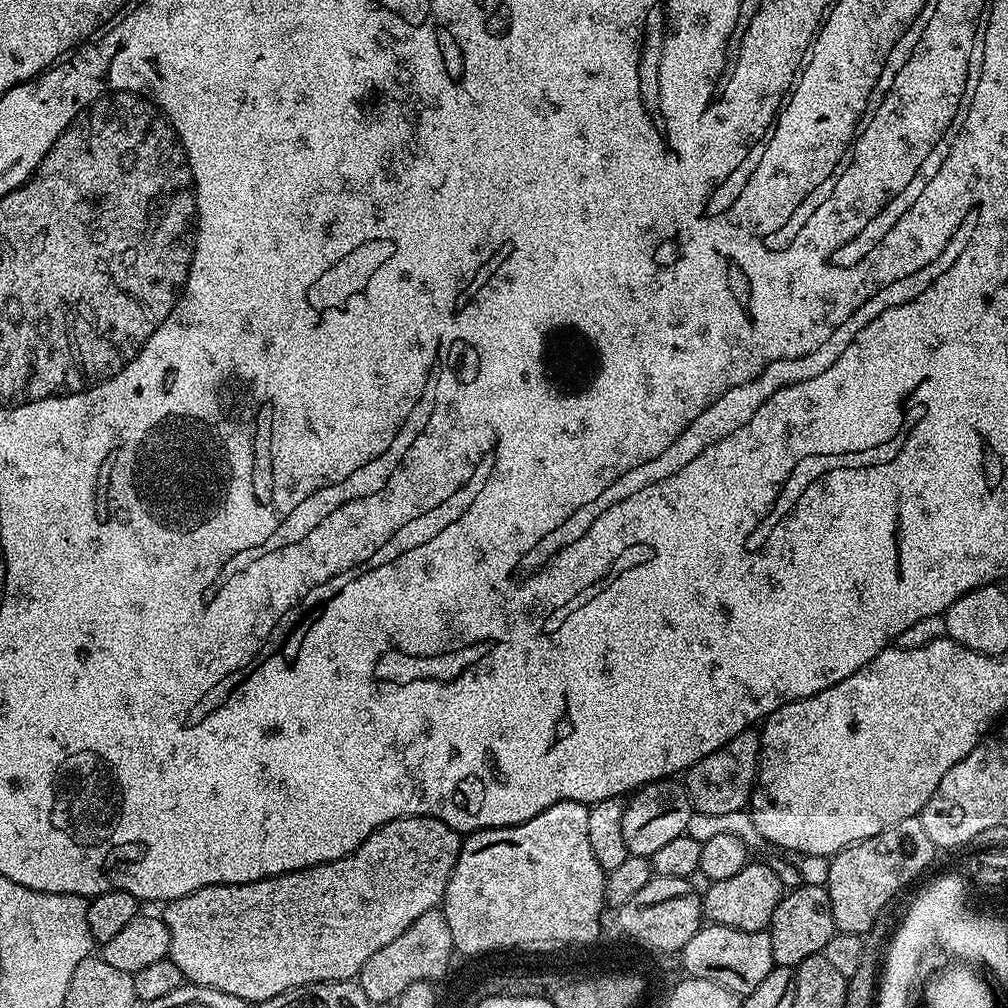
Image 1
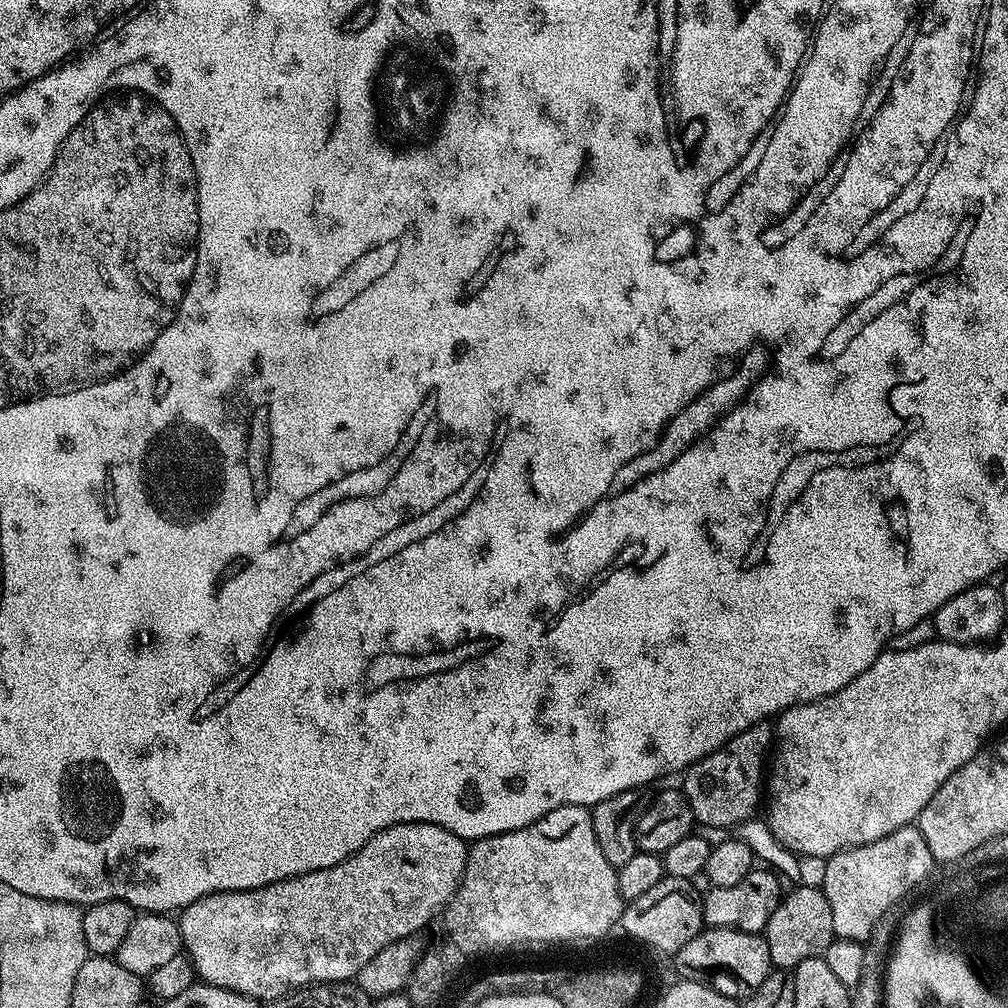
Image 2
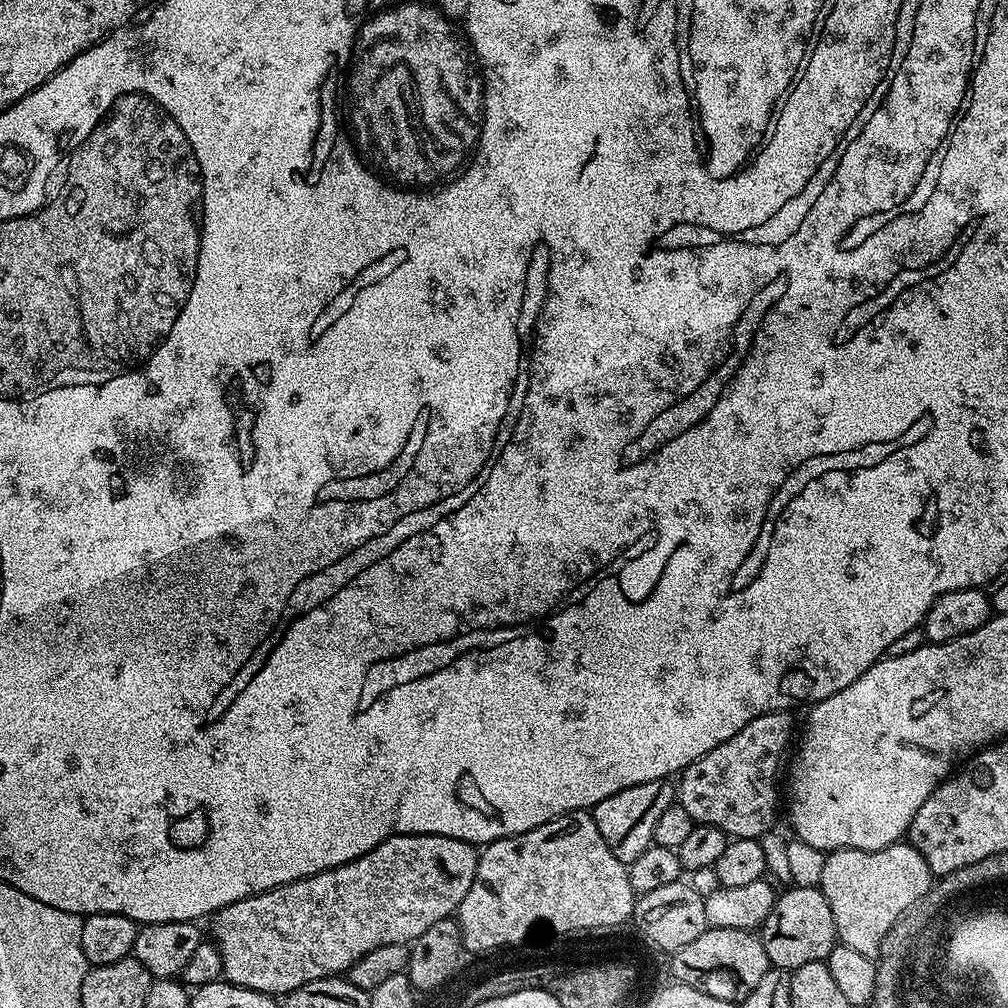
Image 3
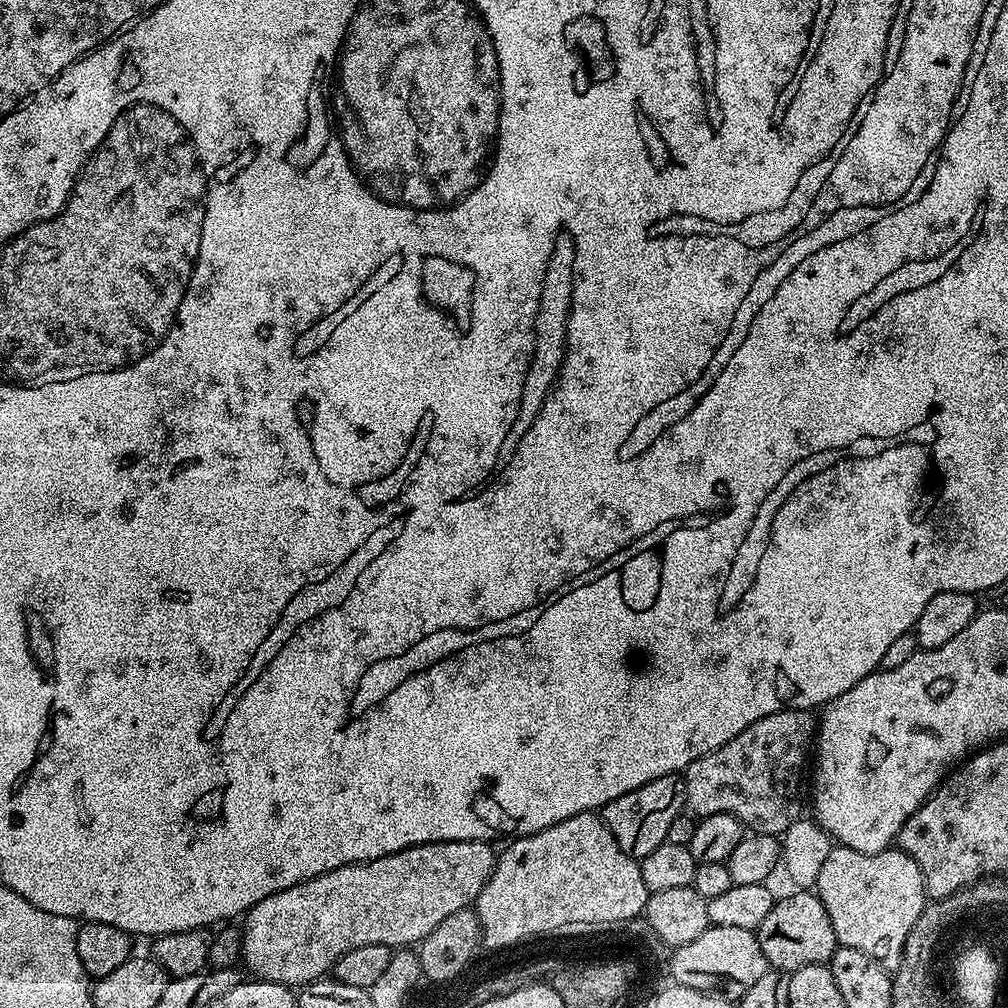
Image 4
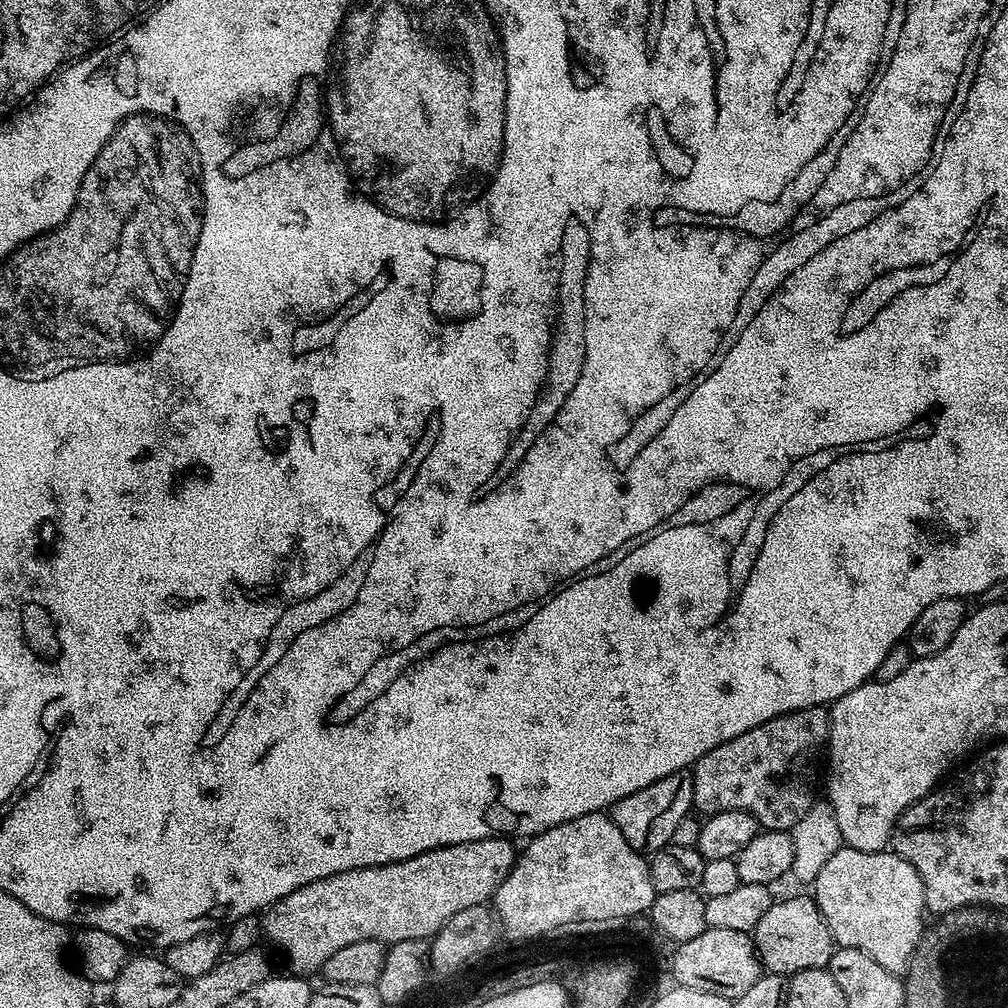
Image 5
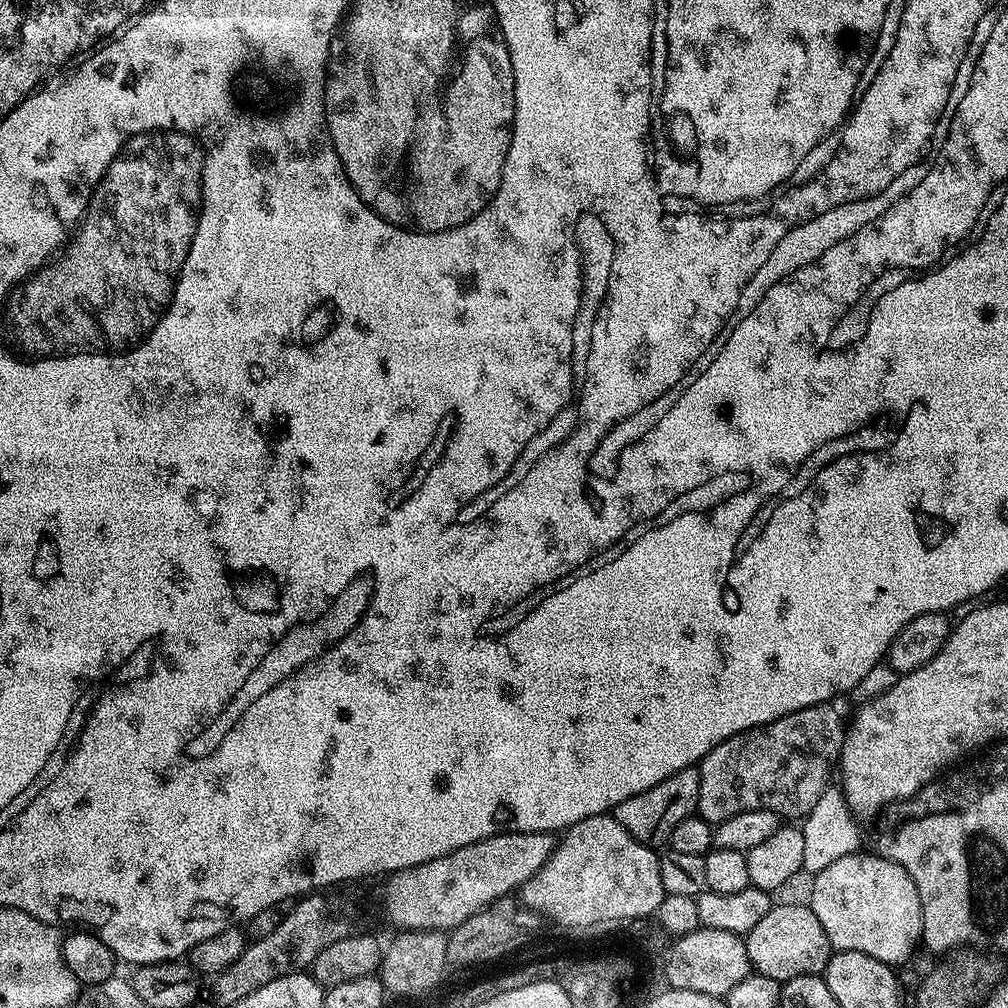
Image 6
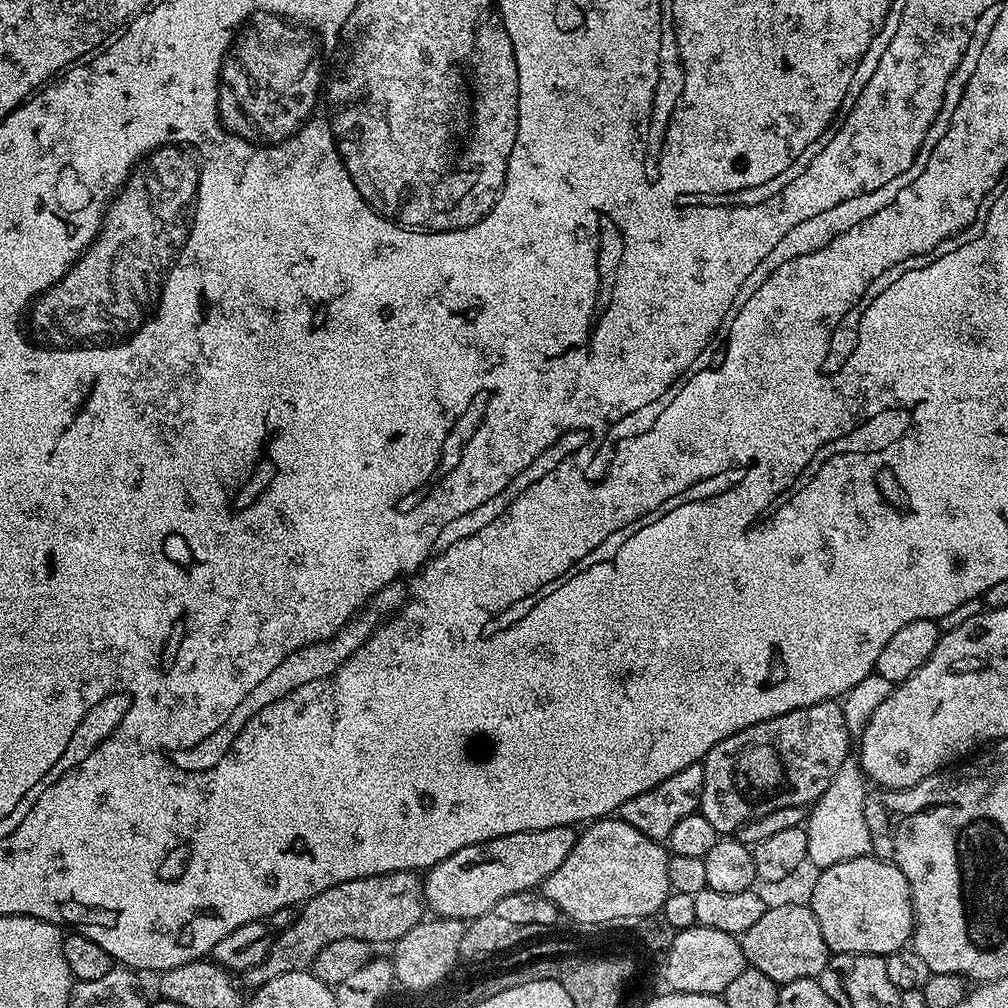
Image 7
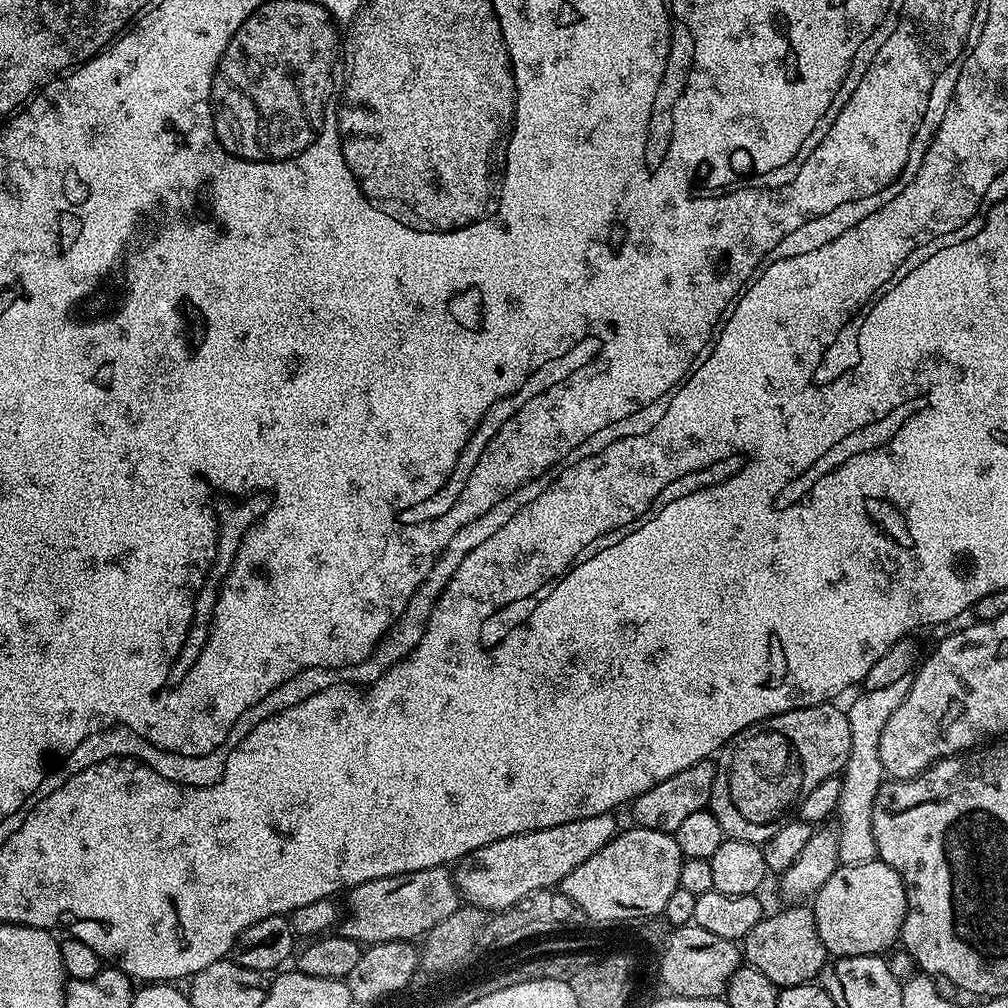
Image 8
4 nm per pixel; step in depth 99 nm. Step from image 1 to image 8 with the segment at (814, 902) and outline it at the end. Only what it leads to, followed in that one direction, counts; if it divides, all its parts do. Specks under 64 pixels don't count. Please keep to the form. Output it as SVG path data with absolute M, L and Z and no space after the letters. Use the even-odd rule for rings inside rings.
M784 906L781 912L765 915L742 941L742 956L747 967L756 968L779 989L813 983L819 977L829 954L818 934L816 916L811 907Z

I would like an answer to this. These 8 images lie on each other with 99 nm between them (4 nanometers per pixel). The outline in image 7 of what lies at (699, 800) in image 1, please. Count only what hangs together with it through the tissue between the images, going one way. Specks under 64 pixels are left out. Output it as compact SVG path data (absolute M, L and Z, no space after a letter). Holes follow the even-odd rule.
M823 700L814 706L802 706L798 710L790 710L786 714L782 714L778 718L770 718L766 722L758 722L746 730L736 732L730 738L718 742L718 746L711 748L703 758L704 781L702 782L702 798L698 811L706 818L706 822L710 822L710 826L714 826L716 833L736 834L739 833L743 824L748 824L751 820L761 820L763 816L774 810L811 806L820 799L820 795L826 790L826 786L830 786L830 778L834 778L834 774L838 774L838 766L842 766L842 762L846 762L850 758L848 740L850 741L850 733L846 726L844 709L836 700Z

